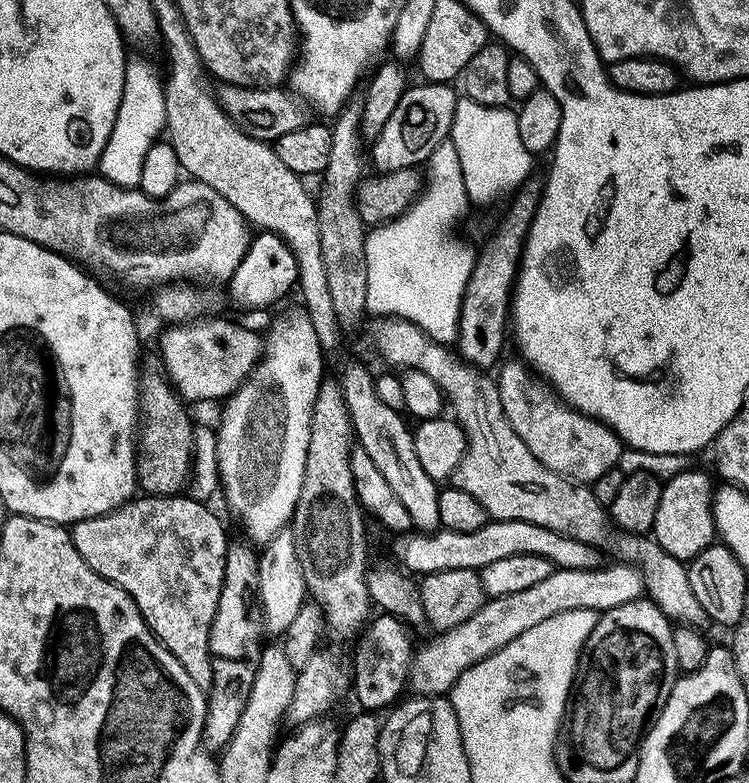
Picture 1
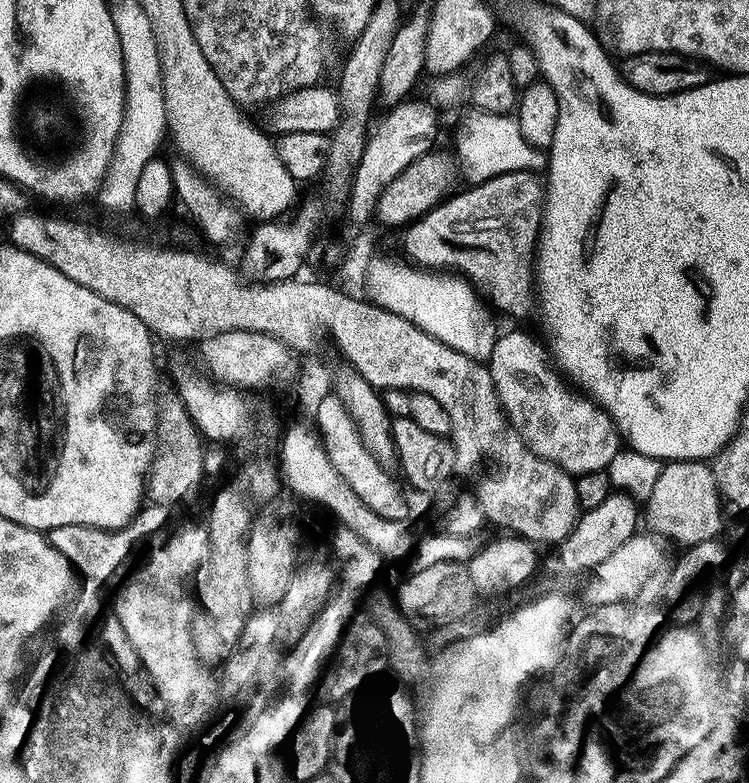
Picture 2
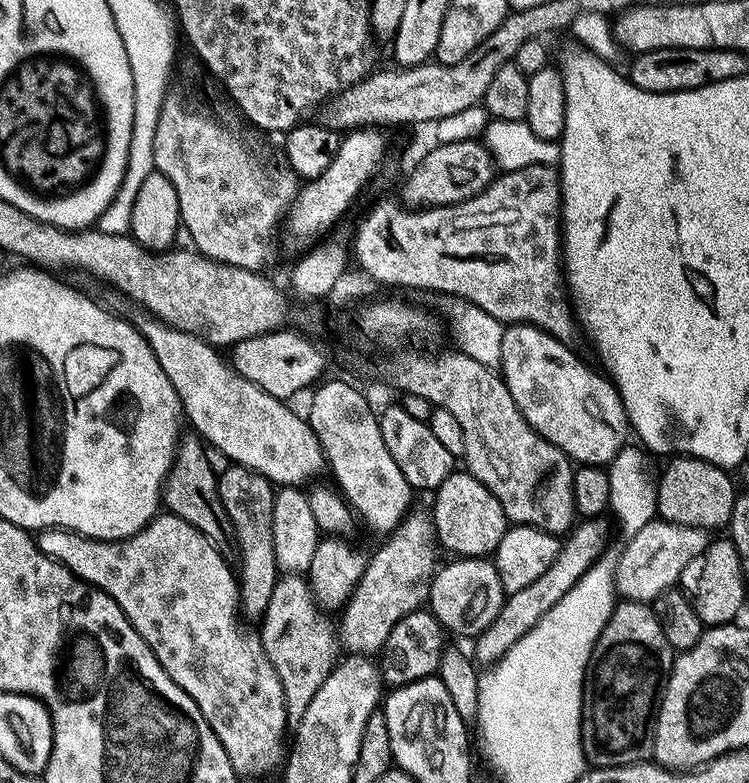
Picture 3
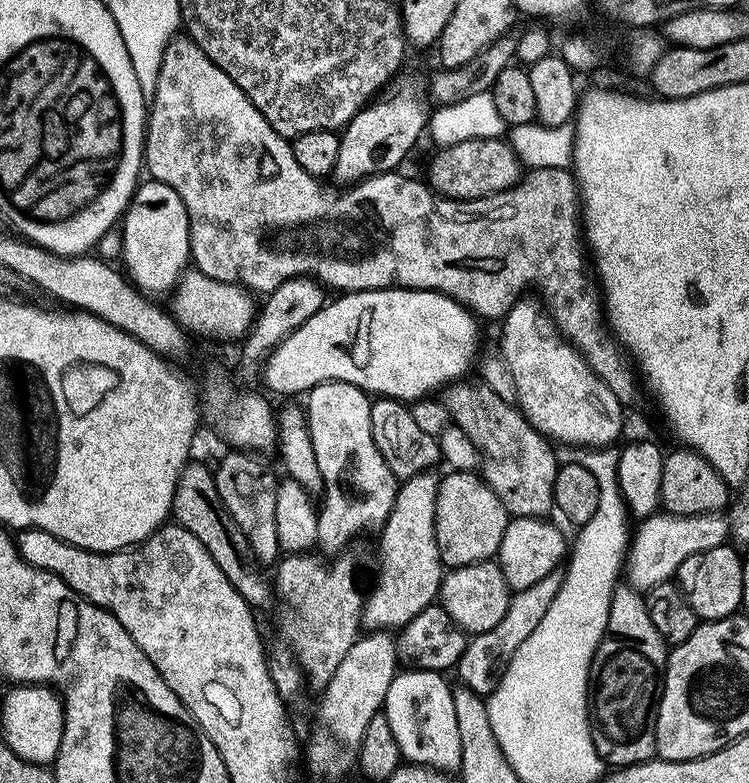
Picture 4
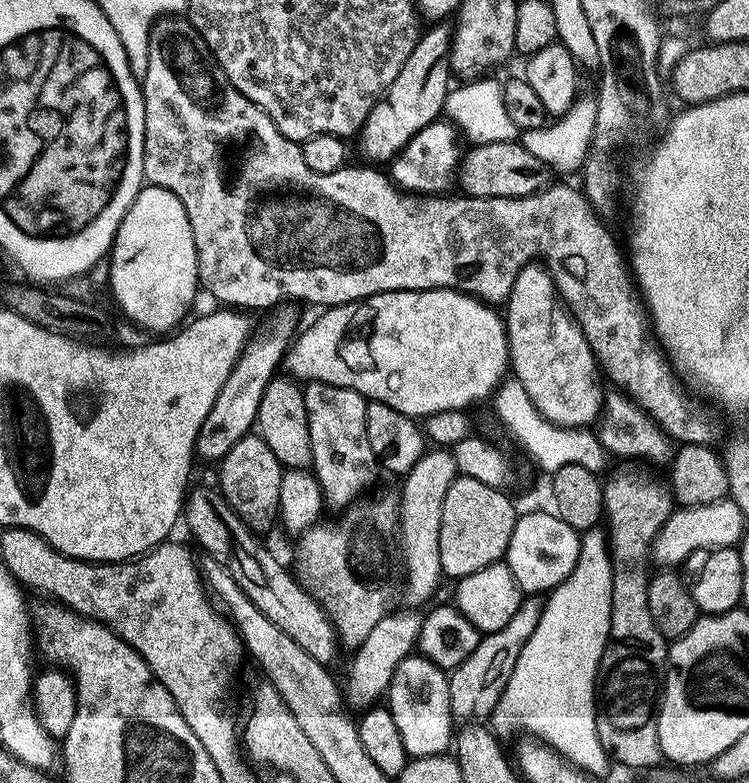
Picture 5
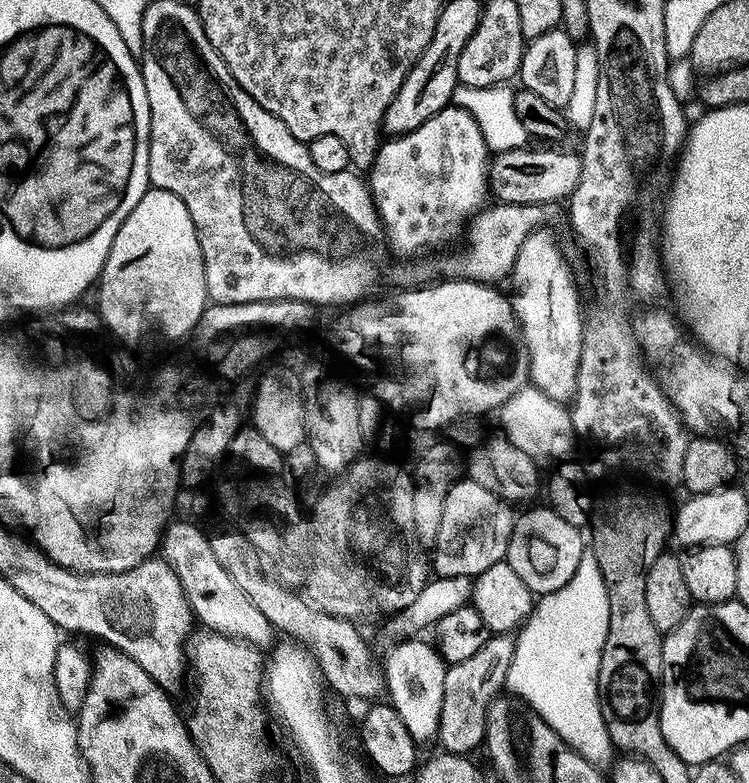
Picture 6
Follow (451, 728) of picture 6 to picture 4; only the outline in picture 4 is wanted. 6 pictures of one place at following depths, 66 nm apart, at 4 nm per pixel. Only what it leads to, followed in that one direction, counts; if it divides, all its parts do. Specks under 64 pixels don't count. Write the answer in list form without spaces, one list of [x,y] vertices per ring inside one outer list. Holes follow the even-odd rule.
[[[554,571],[546,574],[546,578],[534,582],[534,586],[526,586],[526,590],[511,593],[506,614],[502,614],[502,622],[498,622],[494,630],[475,633],[469,639],[458,665],[459,683],[463,687],[479,694],[491,694],[496,689],[501,673],[514,658],[518,646],[522,646],[522,642],[526,642],[526,638],[534,634],[538,622],[542,622],[546,610],[550,610],[550,602],[554,602],[563,581],[563,575],[559,571]]]

